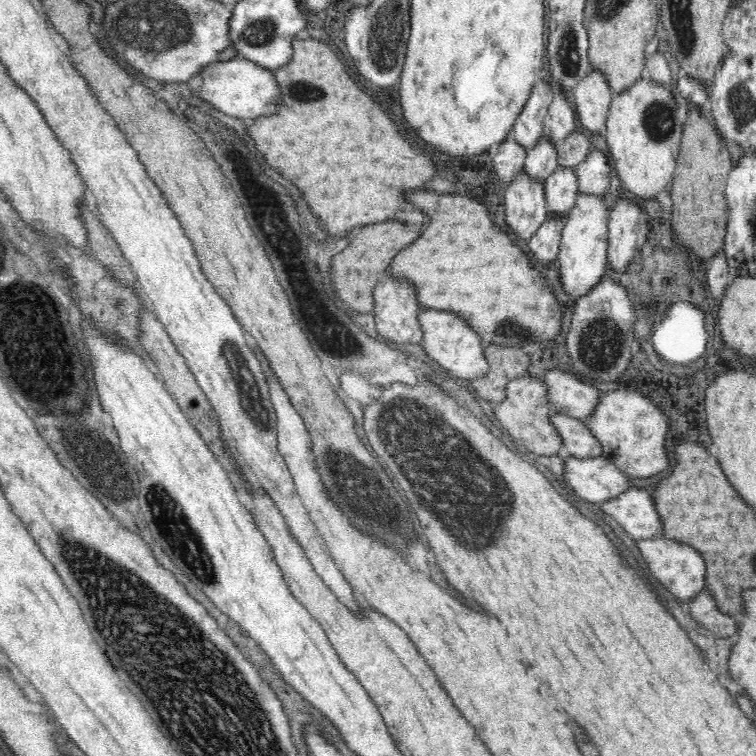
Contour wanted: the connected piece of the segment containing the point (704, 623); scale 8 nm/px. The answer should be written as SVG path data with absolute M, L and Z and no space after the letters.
M708 588L689 601L691 615L697 620L700 628L714 631L718 638L731 638L732 632L736 633L736 622L733 622L732 615L720 609L716 597Z

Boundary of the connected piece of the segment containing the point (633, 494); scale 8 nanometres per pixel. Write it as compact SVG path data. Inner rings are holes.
M632 487L628 493L601 505L634 540L656 539L664 534L661 516L648 490Z

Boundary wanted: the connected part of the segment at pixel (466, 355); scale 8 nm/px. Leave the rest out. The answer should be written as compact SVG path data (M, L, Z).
M424 308L417 317L420 322L421 335L424 335L424 346L432 360L440 362L448 370L452 378L464 383L482 378L490 372L490 363L484 355L482 338L472 330L468 322L452 311L437 311L434 308Z

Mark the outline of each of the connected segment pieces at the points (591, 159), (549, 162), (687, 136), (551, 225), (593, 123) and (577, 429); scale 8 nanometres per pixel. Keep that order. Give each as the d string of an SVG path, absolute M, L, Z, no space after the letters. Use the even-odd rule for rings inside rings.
M593 149L586 160L575 168L577 190L579 194L596 195L603 198L604 192L610 187L612 168L609 168L608 158L602 150Z
M543 136L534 147L528 150L524 172L531 178L544 182L547 176L550 176L558 166L557 145L552 144L548 138Z
M688 105L679 158L673 179L670 182L671 194L674 194L674 228L680 236L680 242L692 246L698 256L714 256L724 246L728 222L728 206L725 199L725 186L729 177L730 152L716 126L708 120L706 109Z
M548 212L547 219L528 239L530 252L542 264L550 263L559 254L560 232L564 228L564 215L555 216Z
M590 67L587 73L587 76L572 90L576 98L574 102L578 118L584 124L584 128L592 132L601 132L607 121L614 93L600 70Z
M556 412L552 416L552 423L556 425L564 438L563 450L566 453L580 459L601 456L600 442L593 438L592 431L585 426L585 419L577 419L562 412Z

